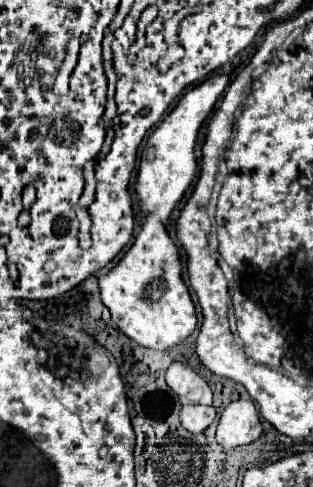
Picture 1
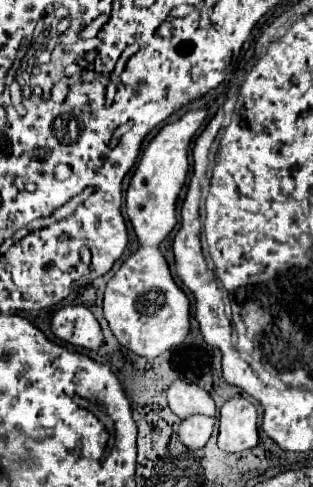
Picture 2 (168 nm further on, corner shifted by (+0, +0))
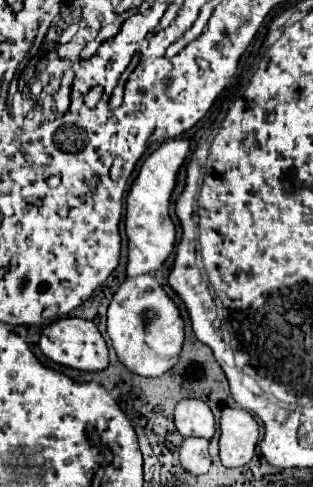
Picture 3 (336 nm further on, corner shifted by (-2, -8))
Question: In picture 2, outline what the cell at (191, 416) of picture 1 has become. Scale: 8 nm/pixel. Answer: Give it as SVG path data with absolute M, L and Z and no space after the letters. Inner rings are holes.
M188 416L178 428L178 438L186 448L202 448L214 430L212 416Z

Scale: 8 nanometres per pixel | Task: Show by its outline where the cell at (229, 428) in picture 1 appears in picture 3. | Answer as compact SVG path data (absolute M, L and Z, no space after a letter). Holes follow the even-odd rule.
M224 408L220 416L220 430L220 462L226 468L248 464L260 436L254 416L240 408Z

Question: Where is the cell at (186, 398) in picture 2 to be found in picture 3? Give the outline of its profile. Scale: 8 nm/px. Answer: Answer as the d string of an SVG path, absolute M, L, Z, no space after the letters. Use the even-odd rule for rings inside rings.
M190 398L178 402L174 410L174 424L184 438L198 436L206 440L214 436L214 426L216 426L208 404L202 400L190 400Z

